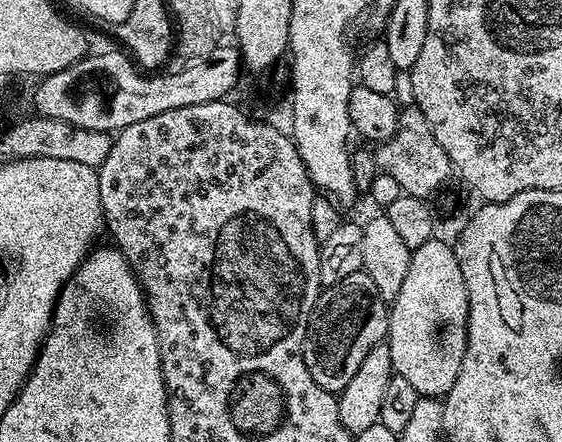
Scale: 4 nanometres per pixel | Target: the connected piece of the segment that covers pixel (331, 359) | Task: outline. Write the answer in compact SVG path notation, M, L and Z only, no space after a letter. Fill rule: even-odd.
M364 271L355 275L347 275L347 279L322 288L309 316L305 342L301 348L301 354L311 379L315 379L315 383L329 393L340 394L341 390L347 387L347 383L351 383L351 375L355 375L355 371L359 371L359 363L363 363L367 351L371 351L371 347L382 344L386 340L388 332L389 309L387 303L382 300L379 291L375 291L375 283L371 283L371 279Z

